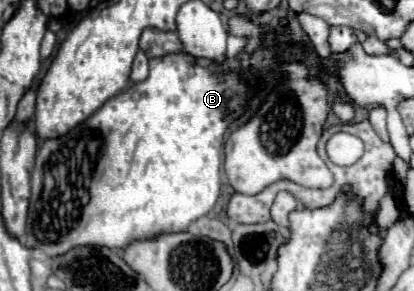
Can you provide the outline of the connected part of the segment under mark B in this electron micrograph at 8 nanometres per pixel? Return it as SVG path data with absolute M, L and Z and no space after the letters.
M172 53L172 55L150 59L150 75L144 81L140 81L140 83L132 85L132 89L126 89L126 91L114 95L112 99L108 99L92 117L88 117L82 125L74 127L68 135L44 141L44 145L38 149L36 163L32 169L32 197L30 197L28 225L26 225L26 235L24 235L24 245L28 249L40 249L48 257L58 257L60 253L68 253L68 249L84 247L84 245L104 245L108 249L124 251L132 241L152 239L152 237L158 237L160 233L186 231L190 223L194 223L196 219L210 213L210 209L216 205L216 199L220 195L220 149L222 149L222 141L224 141L224 131L228 129L228 125L234 119L238 119L242 115L244 101L256 89L250 89L238 77L238 73L210 75L208 69L192 65L192 59L194 57L188 53Z

